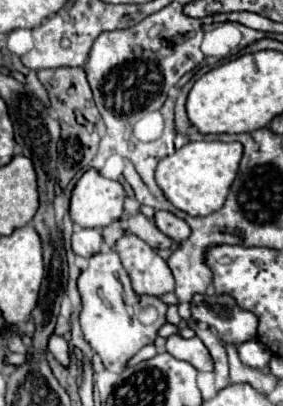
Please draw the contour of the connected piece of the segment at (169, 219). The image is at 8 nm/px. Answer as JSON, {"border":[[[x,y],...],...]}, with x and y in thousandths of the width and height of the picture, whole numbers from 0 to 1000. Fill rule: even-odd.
{"border":[[[548,522],[548,552],[555,552],[555,562],[576,576],[590,576],[597,586],[611,586],[618,596],[654,591],[675,576],[675,562],[661,557],[661,547],[640,542],[640,537],[625,537],[604,522]]]}

